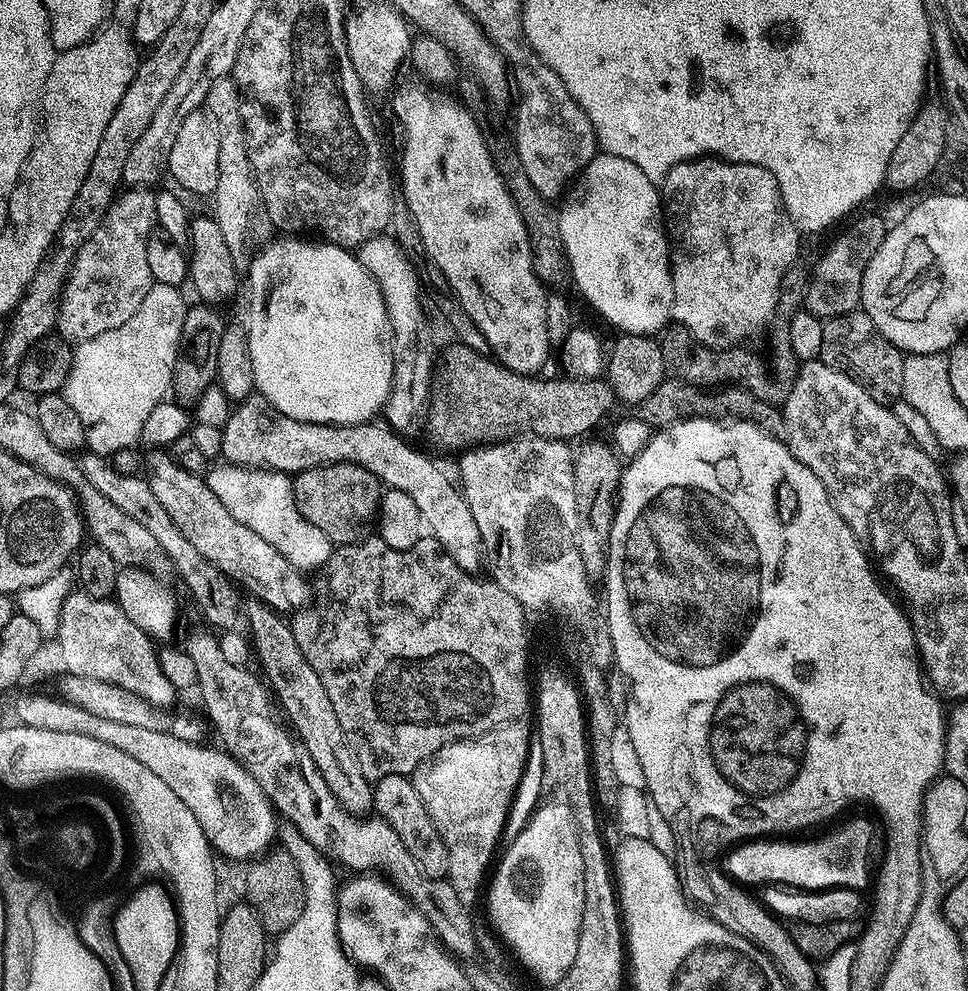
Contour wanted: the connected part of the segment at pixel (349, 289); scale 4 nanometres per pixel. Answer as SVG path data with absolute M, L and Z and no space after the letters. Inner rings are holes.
M277 239L251 269L246 329L255 391L295 420L311 424L366 424L381 415L394 374L392 334L383 296L356 254L336 244L311 244L308 240L311 239Z

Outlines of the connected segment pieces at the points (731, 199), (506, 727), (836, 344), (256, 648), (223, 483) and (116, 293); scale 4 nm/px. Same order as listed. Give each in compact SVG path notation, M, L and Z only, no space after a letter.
M697 158L687 160L670 170L662 181L663 213L667 217L667 233L671 245L671 267L673 276L674 298L671 319L679 327L685 328L700 344L709 346L736 346L747 336L752 336L764 323L775 317L777 307L782 299L780 287L784 284L784 275L792 268L792 263L800 256L800 239L802 233L796 223L788 217L784 203L780 201L778 182L770 170L753 164L733 164L730 160L719 158Z
M520 722L502 724L498 728L483 732L480 736L473 736L467 740L455 740L453 744L446 745L441 752L436 753L427 767L417 768L410 777L414 790L418 790L418 798L422 798L448 851L446 880L452 884L458 898L463 902L474 899L476 887L480 883L481 885L485 883L484 871L487 870L488 863L490 863L489 868L493 863L492 851L504 835L508 810L515 797L519 780L522 778L523 768L527 764L530 732L528 734L522 725L523 723Z
M863 310L827 317L824 320L820 351L825 361L847 370L859 380L860 385L868 389L870 398L874 398L879 404L892 406L903 397L902 366L905 353L877 330Z
M255 598L249 599L249 601L249 604L247 601L243 605L242 612L246 617L246 626L248 622L248 628L252 631L252 634L250 633L251 651L254 653L255 661L260 662L260 668L264 671L262 676L270 687L271 695L276 700L277 698L280 699L280 704L284 707L289 722L296 727L297 733L295 732L295 735L298 737L306 756L306 751L308 751L309 758L307 756L307 759L316 768L318 774L325 779L326 786L333 792L334 798L345 811L351 814L371 813L373 811L373 785L362 774L362 770L346 742L346 734L342 734L342 726L338 726L338 714L334 714L334 706L330 706L330 698L326 698L326 690L322 687L322 680L318 678L318 674L314 674L314 666L310 666L310 662L306 662L302 650L298 650L298 642L294 642L291 623L281 613L275 612L273 608L269 608L262 601Z
M247 466L209 467L206 479L210 490L216 492L216 497L234 514L239 524L245 524L254 534L266 538L286 562L308 574L323 567L332 557L334 545L318 530L318 526L305 524L303 516L299 515L294 494L290 490L290 480L284 474L270 474L266 468L249 468Z
M129 187L112 201L98 230L86 238L68 271L56 319L63 339L89 340L106 330L118 330L122 322L134 318L134 310L142 306L142 298L154 283L146 263L146 242L156 227L156 192L151 187Z

